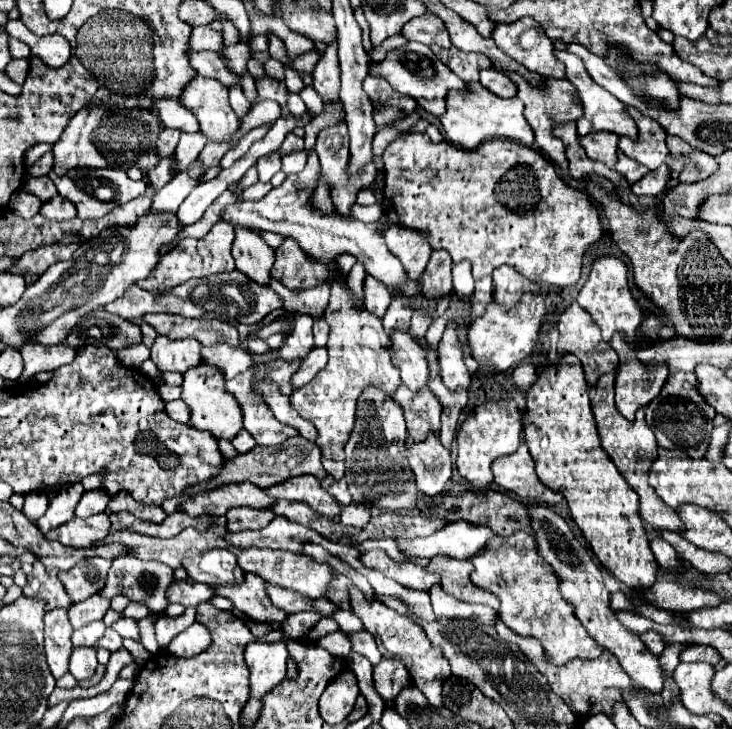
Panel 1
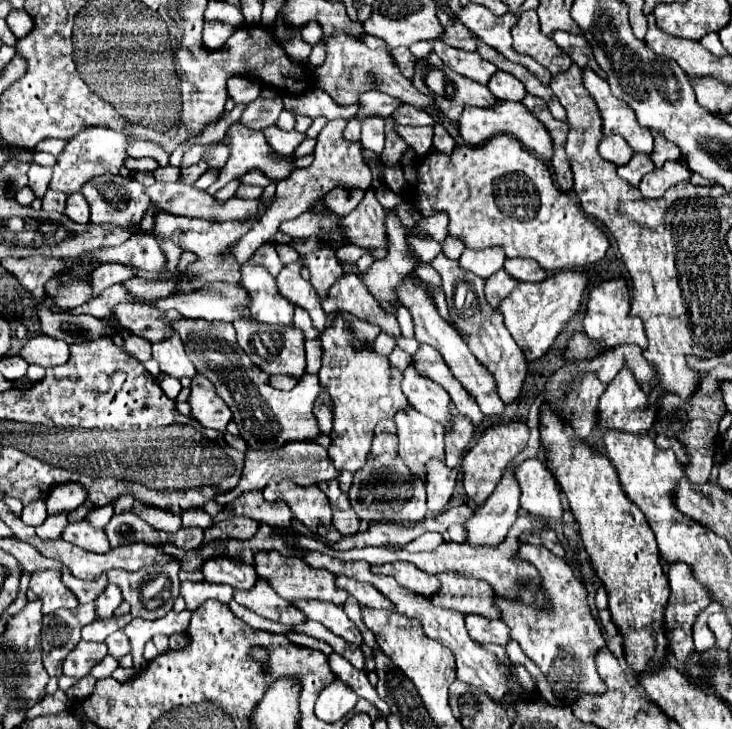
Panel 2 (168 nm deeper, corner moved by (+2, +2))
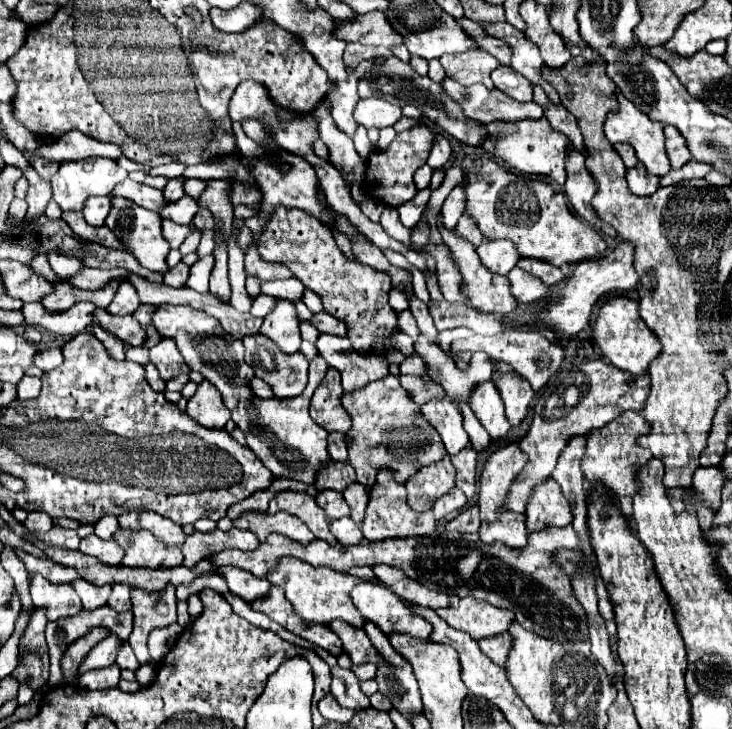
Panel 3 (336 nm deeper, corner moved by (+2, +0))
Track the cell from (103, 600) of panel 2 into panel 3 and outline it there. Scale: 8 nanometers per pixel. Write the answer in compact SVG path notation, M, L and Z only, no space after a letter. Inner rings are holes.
M113 585L111 597L107 605L115 611L129 611L131 609L131 599L129 599L129 585Z

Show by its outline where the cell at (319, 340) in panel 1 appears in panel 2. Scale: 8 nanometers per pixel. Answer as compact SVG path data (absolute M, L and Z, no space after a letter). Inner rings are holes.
M319 339L313 341L305 341L306 352L306 372L317 374L322 365L322 343Z

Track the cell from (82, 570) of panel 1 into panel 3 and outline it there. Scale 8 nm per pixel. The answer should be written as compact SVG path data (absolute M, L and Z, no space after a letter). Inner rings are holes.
M75 579L71 585L77 591L77 595L81 597L83 609L97 609L97 607L105 605L109 599L109 593L111 593L111 585L97 587L85 579Z

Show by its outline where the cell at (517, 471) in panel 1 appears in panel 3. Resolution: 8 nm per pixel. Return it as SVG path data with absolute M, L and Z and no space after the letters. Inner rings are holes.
M547 479L539 485L535 485L527 509L525 509L525 523L529 531L537 531L543 525L557 525L567 527L571 523L571 509L567 505L567 499L563 497L559 485L555 479Z

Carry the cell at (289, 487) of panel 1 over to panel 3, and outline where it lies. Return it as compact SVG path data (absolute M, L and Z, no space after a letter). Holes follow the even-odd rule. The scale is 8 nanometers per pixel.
M279 491L271 499L267 511L269 513L287 511L299 517L311 529L311 533L315 533L317 539L323 539L329 545L335 545L335 537L329 531L329 519L323 513L323 509L319 509L319 505L315 503L315 497L311 495L303 491Z

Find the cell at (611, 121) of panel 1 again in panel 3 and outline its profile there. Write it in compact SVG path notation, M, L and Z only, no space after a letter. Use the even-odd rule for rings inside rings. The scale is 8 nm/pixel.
M615 93L617 101L619 101L619 109L615 109L611 115L607 115L605 119L605 135L611 143L629 143L635 153L637 159L651 171L657 173L659 177L665 175L669 171L669 159L665 153L665 145L663 145L663 125L661 123L653 123L649 121L649 117L645 113L641 113L631 101L627 101L621 93Z

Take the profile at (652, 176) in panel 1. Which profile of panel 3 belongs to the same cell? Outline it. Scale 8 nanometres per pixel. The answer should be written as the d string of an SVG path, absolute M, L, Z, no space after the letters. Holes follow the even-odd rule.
M687 161L679 170L671 171L661 177L661 187L673 185L680 181L689 181L689 179L699 179L705 177L711 171L711 165L707 163L697 163L697 161Z

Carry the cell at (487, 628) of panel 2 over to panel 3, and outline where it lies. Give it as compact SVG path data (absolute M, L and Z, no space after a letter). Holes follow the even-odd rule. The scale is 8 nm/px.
M499 633L493 637L483 637L479 639L479 649L497 665L505 665L507 653L511 649L511 637L509 633Z

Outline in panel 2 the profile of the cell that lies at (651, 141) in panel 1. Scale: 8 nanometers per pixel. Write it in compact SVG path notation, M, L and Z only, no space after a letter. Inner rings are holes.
M655 131L653 135L655 135L655 151L653 151L651 159L653 159L653 163L657 167L663 167L665 161L677 161L681 157L679 155L679 147L675 147L675 143L671 143L669 139L665 139L663 133Z

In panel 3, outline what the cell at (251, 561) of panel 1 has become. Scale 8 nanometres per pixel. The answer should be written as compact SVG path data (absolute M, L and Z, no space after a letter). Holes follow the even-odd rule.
M281 557L277 561L277 567L267 573L267 581L283 587L287 601L291 601L295 613L299 617L303 617L305 621L325 625L333 619L343 619L343 621L347 621L349 625L355 625L355 627L363 627L363 623L365 623L361 613L349 601L349 591L359 583L359 579L353 577L353 575L337 573L337 571L325 569L325 567L313 567L309 563L293 559L293 557Z

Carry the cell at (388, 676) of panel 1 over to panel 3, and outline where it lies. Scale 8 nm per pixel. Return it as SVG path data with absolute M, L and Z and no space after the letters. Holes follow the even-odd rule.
M367 663L367 665L355 665L355 675L359 681L367 681L367 679L373 679L375 677L375 671L377 667Z

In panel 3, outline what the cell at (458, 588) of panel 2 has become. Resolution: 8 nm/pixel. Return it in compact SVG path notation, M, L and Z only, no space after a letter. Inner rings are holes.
M463 597L455 605L437 609L437 613L453 627L469 633L473 639L503 633L515 619L511 609L497 609L475 597Z

